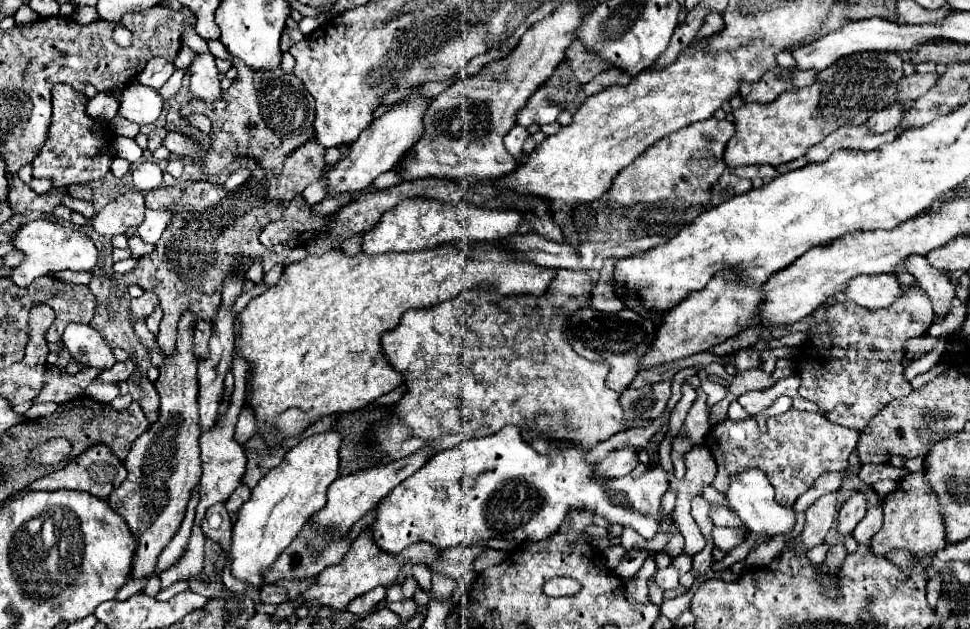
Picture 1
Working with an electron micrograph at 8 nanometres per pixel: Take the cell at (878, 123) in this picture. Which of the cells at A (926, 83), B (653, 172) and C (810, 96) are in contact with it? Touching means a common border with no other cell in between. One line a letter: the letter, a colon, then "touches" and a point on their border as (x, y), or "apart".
A: touches (898, 102)
B: apart
C: touches (876, 111)

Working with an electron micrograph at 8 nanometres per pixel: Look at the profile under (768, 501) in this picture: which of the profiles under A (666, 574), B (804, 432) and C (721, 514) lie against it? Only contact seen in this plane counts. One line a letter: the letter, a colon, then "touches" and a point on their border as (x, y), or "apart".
A: apart
B: touches (768, 482)
C: touches (738, 516)

